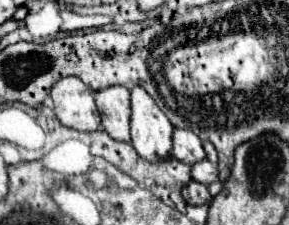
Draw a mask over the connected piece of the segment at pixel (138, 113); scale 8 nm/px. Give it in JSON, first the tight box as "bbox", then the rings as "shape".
{"bbox":[131,87,173,159],"shape":[[[143,87],[131,89],[131,145],[147,159],[169,157],[173,125]]]}

